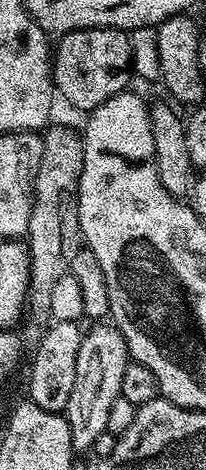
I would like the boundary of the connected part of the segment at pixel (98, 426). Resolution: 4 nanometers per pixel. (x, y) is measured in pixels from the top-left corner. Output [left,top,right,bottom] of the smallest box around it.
[63,321,131,452]

